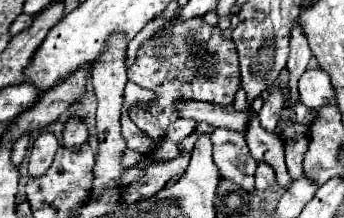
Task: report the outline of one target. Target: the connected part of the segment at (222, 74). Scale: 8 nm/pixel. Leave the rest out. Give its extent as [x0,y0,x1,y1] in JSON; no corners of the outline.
[128,18,240,140]

